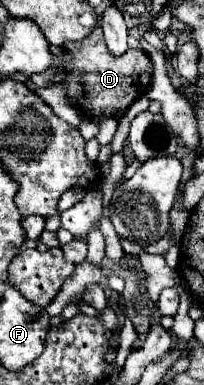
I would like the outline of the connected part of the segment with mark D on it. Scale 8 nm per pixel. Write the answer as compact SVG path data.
M97 26L87 38L77 42L67 42L65 48L71 52L73 60L65 68L61 64L59 72L55 74L53 82L67 82L67 94L81 110L81 114L91 116L93 120L101 120L105 116L121 118L131 102L145 94L151 76L153 64L147 54L140 49L128 48L121 56L113 56L103 40L103 30Z

